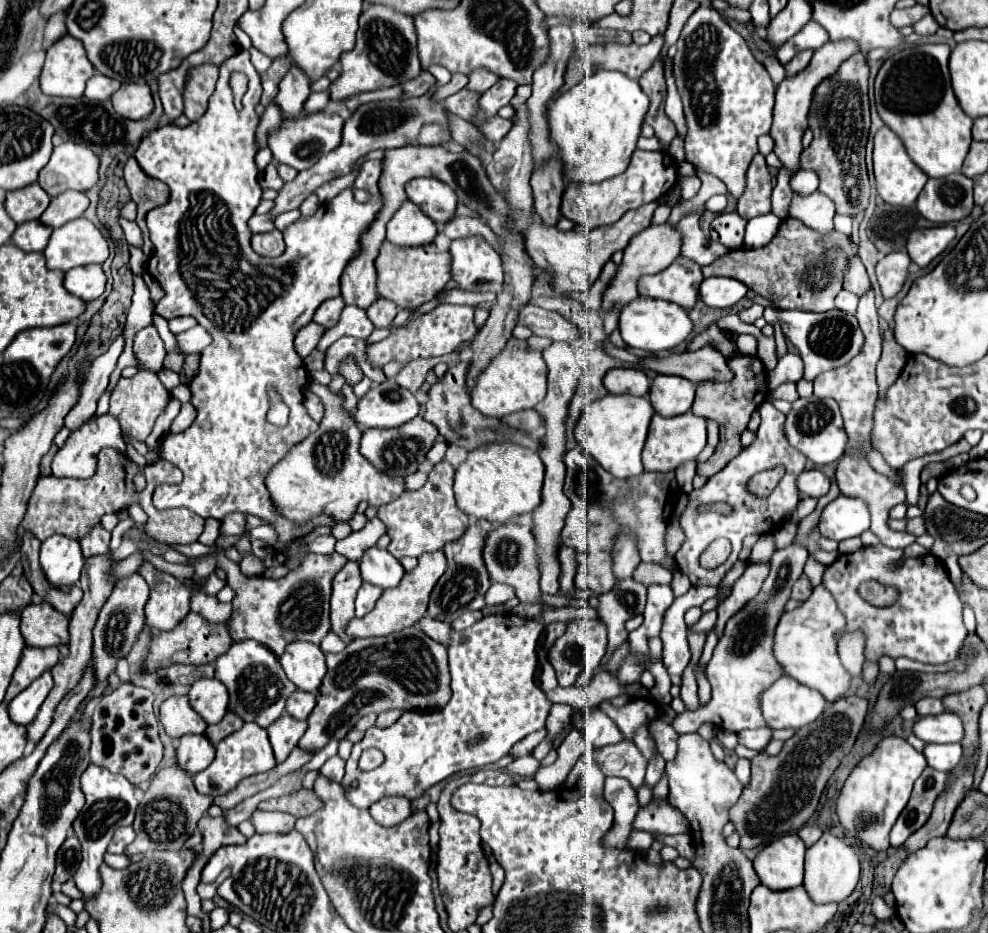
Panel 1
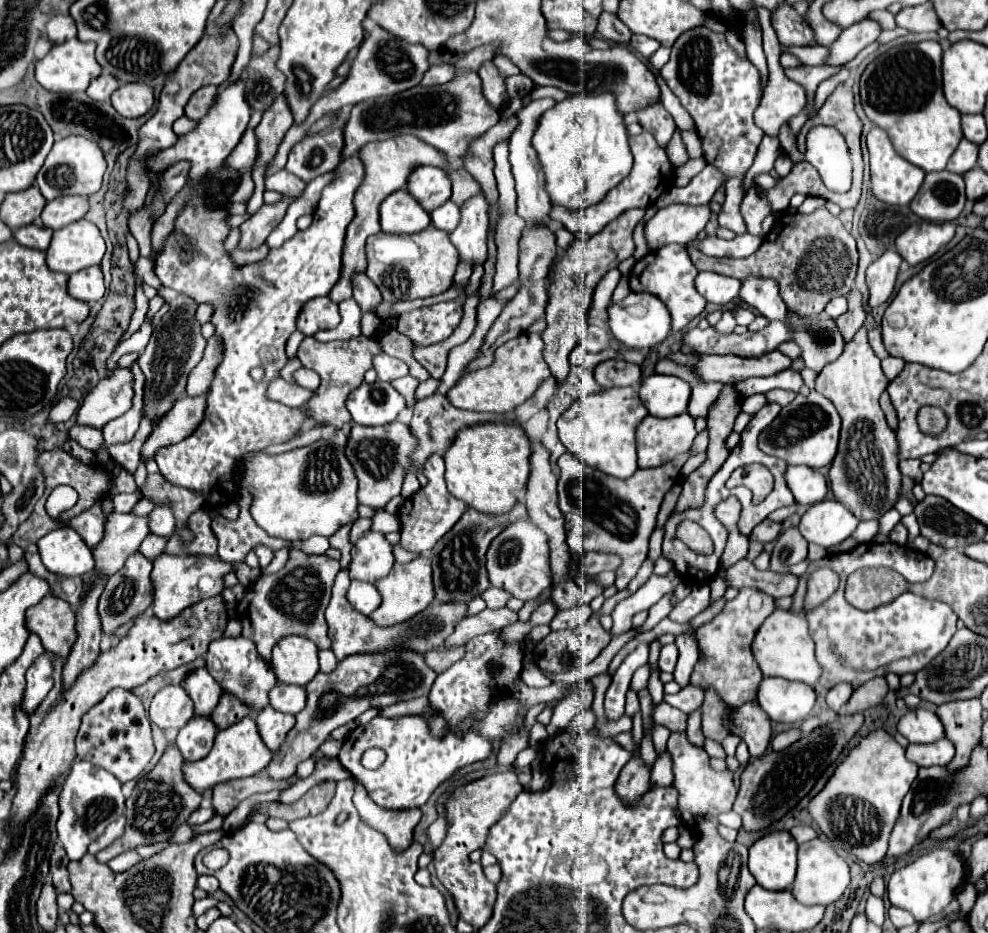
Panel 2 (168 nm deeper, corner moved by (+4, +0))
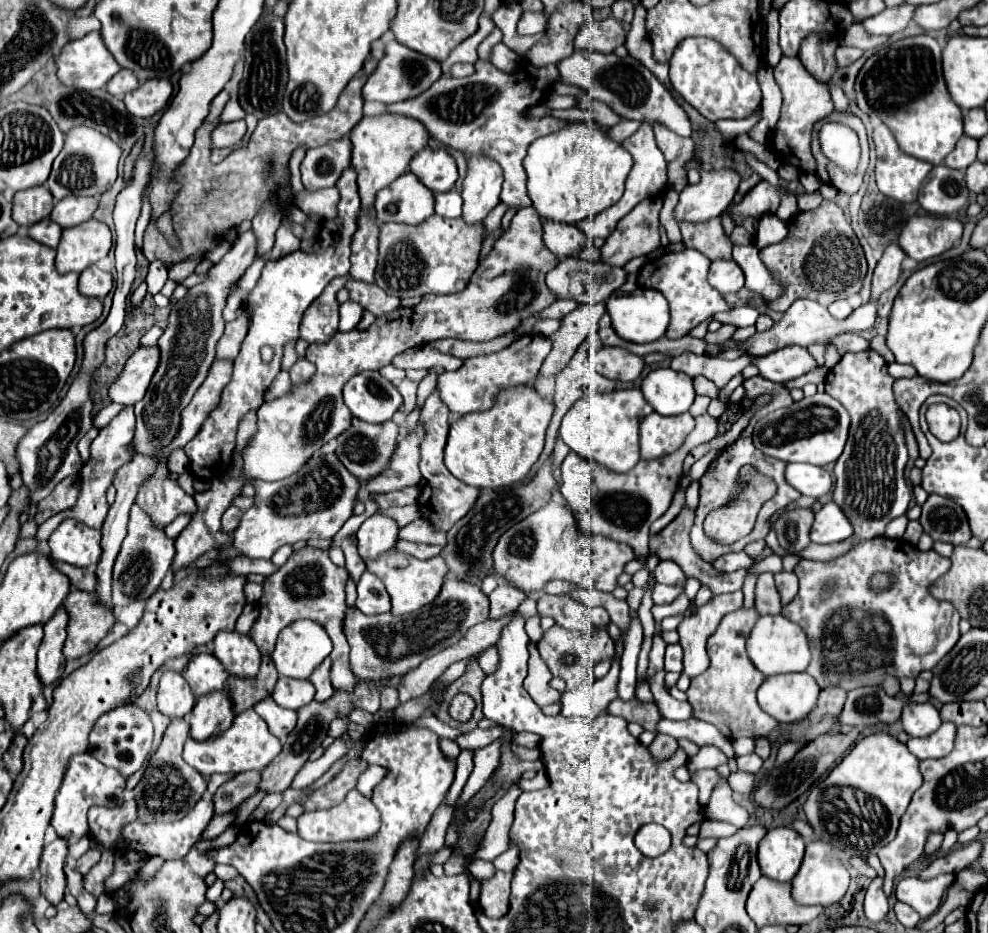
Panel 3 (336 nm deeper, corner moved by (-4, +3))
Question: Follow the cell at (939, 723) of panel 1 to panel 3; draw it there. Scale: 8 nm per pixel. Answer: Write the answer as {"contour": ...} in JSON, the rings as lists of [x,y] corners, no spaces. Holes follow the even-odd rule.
{"contour":[[[909,703],[901,715],[903,729],[911,737],[927,737],[941,727],[941,717],[935,705],[931,703]]]}

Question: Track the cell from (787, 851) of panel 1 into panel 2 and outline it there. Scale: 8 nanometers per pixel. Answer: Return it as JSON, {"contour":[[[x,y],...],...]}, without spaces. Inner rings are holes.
{"contour":[[[771,832],[749,848],[749,870],[767,890],[789,890],[797,868],[797,842],[789,832]]]}

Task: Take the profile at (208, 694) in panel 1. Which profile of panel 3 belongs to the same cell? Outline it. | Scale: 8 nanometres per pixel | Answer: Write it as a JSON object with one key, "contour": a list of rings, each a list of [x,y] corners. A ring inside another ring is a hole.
{"contour":[[[197,653],[191,657],[189,667],[185,667],[183,677],[189,683],[193,695],[199,699],[213,691],[225,691],[229,673],[221,667],[221,663],[217,663],[211,653]]]}

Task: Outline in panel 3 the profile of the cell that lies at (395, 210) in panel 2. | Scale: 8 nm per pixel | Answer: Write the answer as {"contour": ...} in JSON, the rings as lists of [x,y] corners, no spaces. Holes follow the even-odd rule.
{"contour":[[[413,173],[401,175],[389,187],[381,189],[375,199],[377,219],[381,223],[395,221],[405,225],[419,225],[435,211],[435,195],[415,179]]]}

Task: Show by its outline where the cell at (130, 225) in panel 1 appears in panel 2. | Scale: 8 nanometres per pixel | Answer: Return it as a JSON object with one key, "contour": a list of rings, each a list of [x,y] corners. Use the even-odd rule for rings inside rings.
{"contour":[[[139,258],[137,260],[137,266],[135,266],[135,274],[137,276],[141,276],[143,280],[145,280],[145,284],[147,286],[153,286],[155,290],[159,290],[161,288],[161,282],[159,282],[159,278],[157,278],[157,274],[155,274],[155,266],[151,264],[151,260],[149,258]]]}

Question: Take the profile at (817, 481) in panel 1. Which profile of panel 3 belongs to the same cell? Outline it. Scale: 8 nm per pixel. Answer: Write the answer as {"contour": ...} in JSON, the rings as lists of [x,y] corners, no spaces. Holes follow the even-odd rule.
{"contour":[[[789,463],[785,477],[787,477],[787,483],[795,487],[801,495],[807,495],[813,499],[825,497],[833,487],[831,475],[823,467],[809,465],[809,463]]]}

